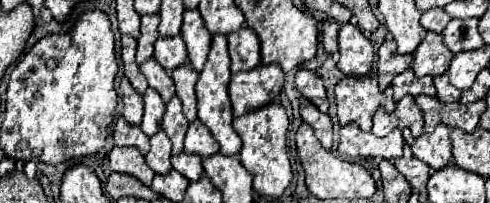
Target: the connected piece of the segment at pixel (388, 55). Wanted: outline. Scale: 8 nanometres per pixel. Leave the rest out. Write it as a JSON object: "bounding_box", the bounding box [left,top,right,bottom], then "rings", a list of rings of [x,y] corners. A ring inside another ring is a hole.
{"bounding_box":[378,38,412,90],"rings":[[[386,38],[386,42],[378,48],[378,84],[380,90],[386,90],[396,74],[406,70],[412,62],[412,56],[400,56],[394,46],[394,38]]]}

